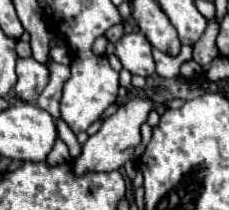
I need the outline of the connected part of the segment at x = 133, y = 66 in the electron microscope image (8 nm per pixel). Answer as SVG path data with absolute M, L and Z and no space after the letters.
M141 31L123 35L115 45L115 53L123 69L127 69L131 75L141 75L141 77L149 77L155 73L155 61L151 49L153 47L149 39Z

